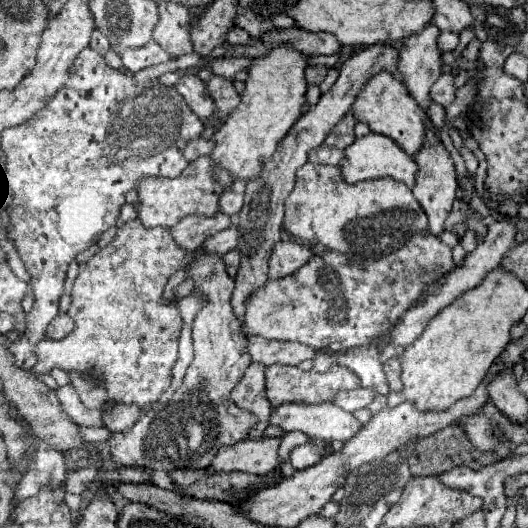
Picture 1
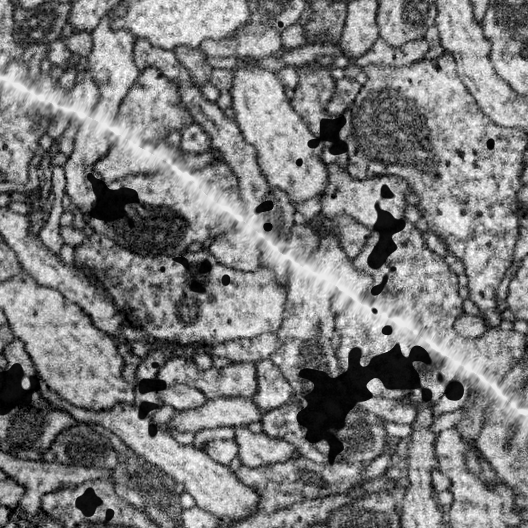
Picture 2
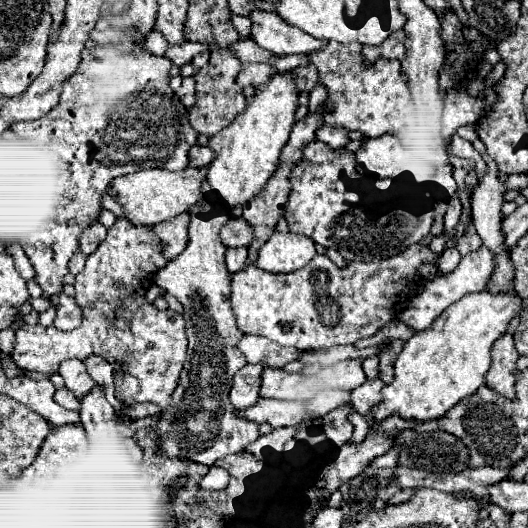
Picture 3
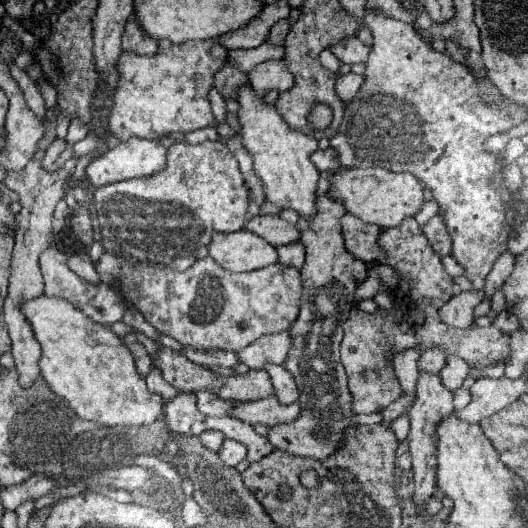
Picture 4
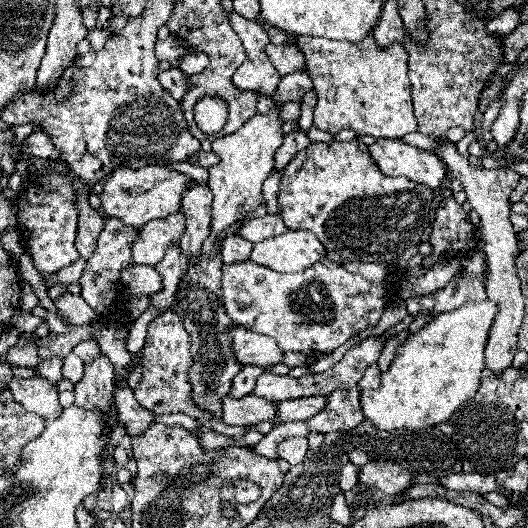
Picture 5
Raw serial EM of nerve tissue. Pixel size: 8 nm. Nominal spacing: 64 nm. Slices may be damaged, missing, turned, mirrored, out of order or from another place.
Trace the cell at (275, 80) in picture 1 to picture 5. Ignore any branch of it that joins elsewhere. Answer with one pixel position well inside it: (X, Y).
(247, 157)

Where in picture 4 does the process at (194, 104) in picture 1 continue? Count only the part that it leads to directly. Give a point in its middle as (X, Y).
(346, 86)

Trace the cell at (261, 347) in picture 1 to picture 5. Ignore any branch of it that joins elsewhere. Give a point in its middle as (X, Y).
(251, 348)

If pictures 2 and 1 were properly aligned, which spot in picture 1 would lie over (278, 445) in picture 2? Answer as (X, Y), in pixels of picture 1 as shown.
(243, 449)

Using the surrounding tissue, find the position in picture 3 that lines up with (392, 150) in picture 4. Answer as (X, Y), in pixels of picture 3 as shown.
(135, 150)

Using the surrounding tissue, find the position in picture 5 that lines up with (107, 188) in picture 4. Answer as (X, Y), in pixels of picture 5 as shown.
(420, 188)

